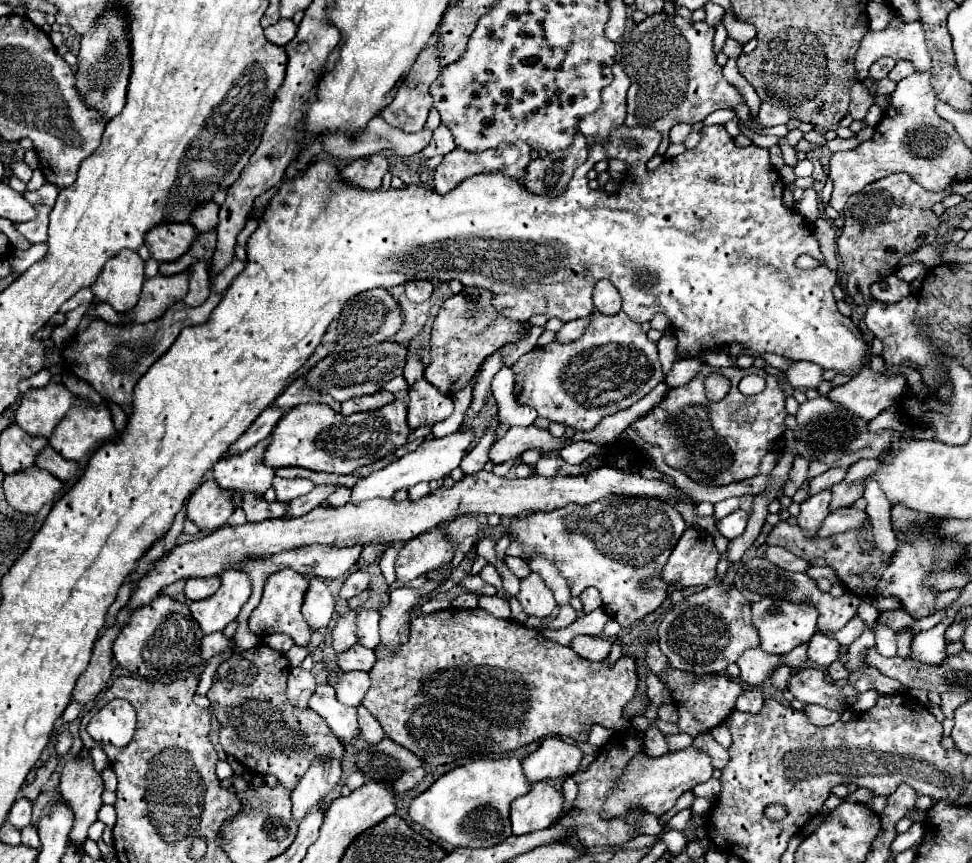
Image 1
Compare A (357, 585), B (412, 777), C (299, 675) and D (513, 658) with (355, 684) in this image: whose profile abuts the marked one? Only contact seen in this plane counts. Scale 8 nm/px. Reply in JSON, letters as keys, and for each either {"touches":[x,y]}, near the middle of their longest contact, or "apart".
{"A":"apart","B":"apart","C":"apart","D":{"touches":[369,688]}}

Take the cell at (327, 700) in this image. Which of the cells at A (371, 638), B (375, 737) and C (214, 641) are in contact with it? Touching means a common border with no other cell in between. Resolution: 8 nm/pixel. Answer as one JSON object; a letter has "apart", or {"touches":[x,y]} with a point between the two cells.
{"A":"apart","B":{"touches":[357,721]},"C":"apart"}

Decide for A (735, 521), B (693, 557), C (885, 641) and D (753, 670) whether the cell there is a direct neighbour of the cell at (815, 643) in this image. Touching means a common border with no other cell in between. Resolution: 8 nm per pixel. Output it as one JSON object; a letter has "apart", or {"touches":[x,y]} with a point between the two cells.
{"A":"apart","B":"apart","C":"apart","D":"apart"}

